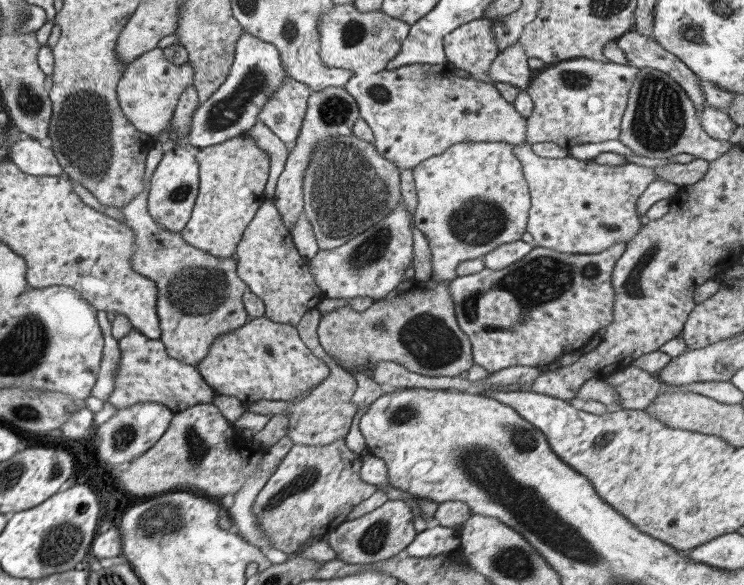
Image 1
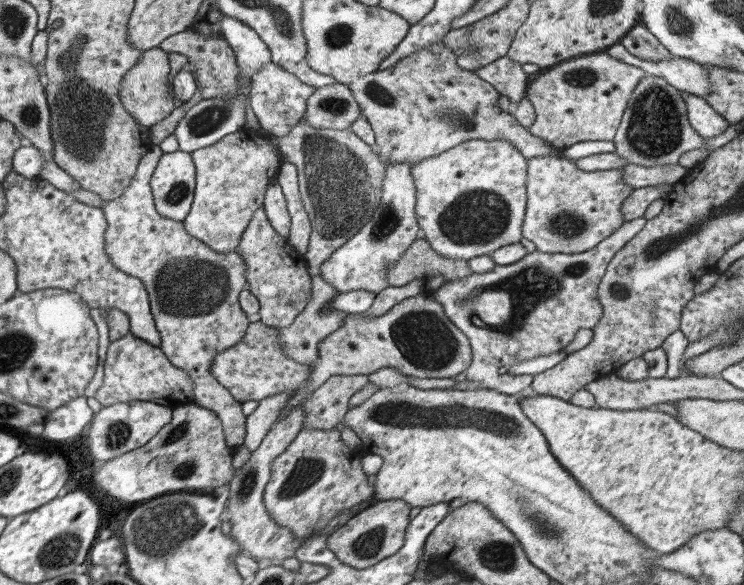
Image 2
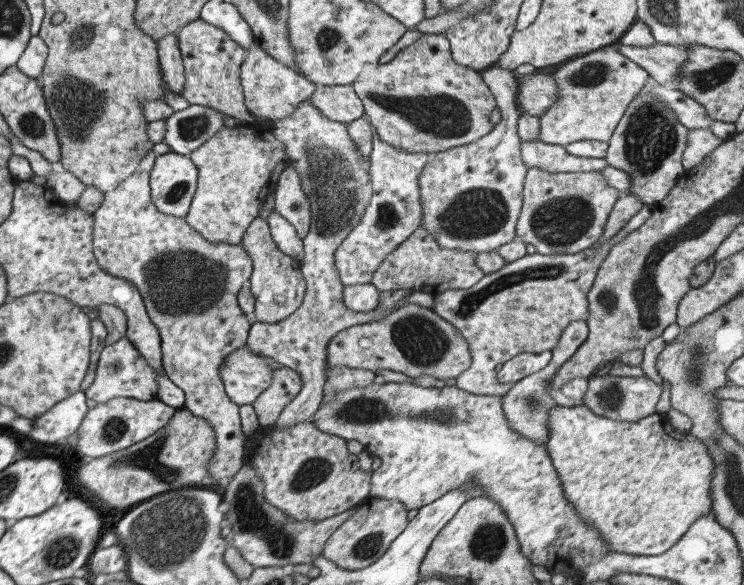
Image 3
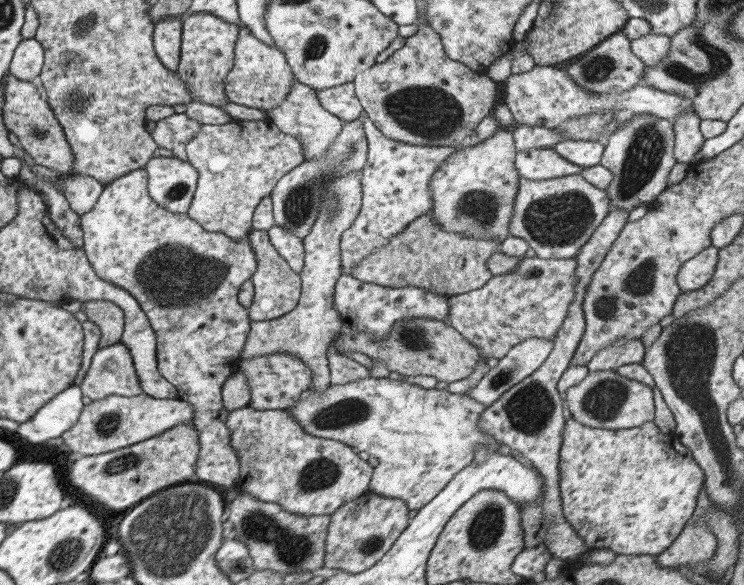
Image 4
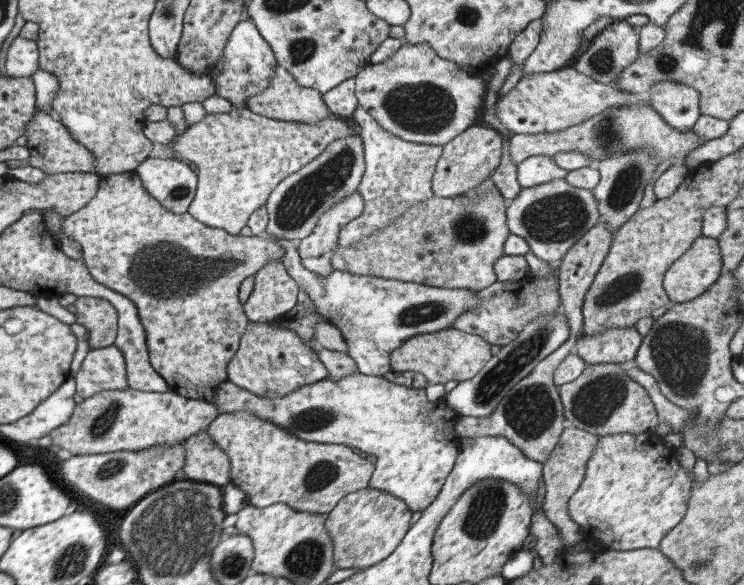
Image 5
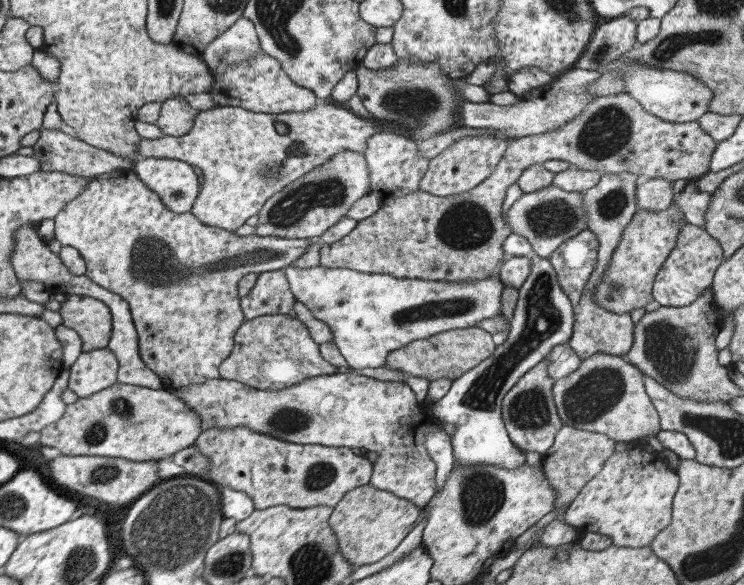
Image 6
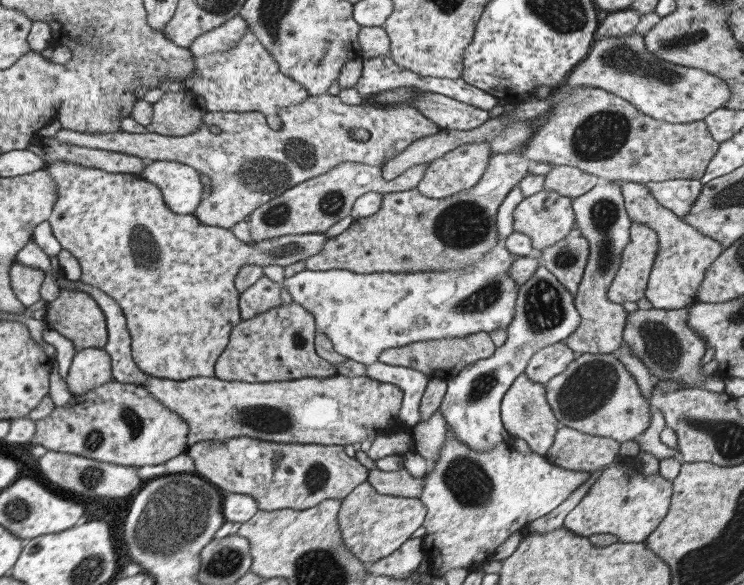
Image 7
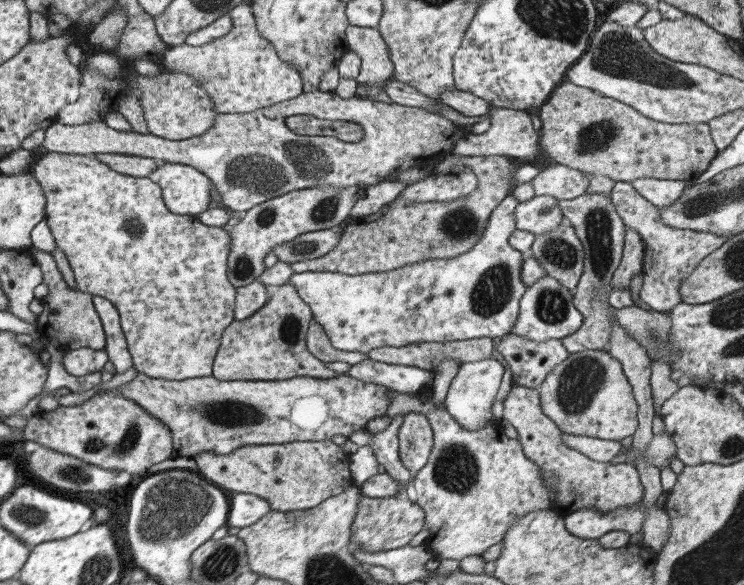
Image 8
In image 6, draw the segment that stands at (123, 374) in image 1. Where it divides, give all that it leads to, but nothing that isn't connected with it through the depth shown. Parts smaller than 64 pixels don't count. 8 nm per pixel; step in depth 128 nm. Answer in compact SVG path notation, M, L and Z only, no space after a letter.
M107 347L82 352L67 370L67 389L78 398L86 398L115 384L117 367L115 356Z

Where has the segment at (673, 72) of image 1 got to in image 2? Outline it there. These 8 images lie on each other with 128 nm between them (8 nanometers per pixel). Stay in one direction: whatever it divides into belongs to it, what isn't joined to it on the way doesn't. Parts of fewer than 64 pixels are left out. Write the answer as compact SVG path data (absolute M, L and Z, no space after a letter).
M633 25L618 41L631 55L641 60L665 60L670 53L643 25Z

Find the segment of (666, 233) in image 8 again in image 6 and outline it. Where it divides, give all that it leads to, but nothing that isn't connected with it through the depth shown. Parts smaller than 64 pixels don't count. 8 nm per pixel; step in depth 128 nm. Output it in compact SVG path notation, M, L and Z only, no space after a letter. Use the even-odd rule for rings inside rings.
M663 178L640 179L635 184L637 210L664 211L672 203L671 182ZM685 223L678 228L677 240L671 249L669 256L661 263L661 268L655 275L651 294L655 302L660 306L684 307L691 304L705 289L710 288L710 284L715 274L715 269L721 264L723 259L722 248L712 236L709 236L701 227Z

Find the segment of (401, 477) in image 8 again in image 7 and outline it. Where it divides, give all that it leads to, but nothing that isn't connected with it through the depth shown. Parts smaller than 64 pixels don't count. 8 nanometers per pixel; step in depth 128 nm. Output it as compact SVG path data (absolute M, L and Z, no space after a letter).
M378 360L367 364L366 374L379 382L393 384L401 390L401 406L397 413L397 421L405 426L413 426L414 419L419 416L419 402L423 397L429 378L418 370L383 364Z

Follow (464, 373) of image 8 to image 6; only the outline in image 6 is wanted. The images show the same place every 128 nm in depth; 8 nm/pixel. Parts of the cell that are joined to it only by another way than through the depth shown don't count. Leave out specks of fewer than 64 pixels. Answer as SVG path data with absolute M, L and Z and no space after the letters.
M531 253L530 271L527 278L518 288L517 301L509 321L508 335L502 344L497 345L491 356L482 360L477 366L470 368L465 374L452 380L448 392L437 402L426 406L427 418L441 422L441 424L454 424L455 432L450 436L452 459L460 466L468 464L489 464L499 468L517 468L525 463L525 455L519 448L509 440L503 421L501 421L500 404L505 394L517 383L525 372L533 368L537 363L546 358L547 353L558 344L565 344L572 335L572 324L574 322L573 306L561 290L556 279L556 272L551 263L540 256Z

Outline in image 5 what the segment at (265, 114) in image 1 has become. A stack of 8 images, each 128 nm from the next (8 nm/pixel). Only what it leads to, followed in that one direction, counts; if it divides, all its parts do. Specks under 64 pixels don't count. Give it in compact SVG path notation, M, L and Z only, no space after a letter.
M242 18L227 37L221 54L222 57L209 74L215 88L214 94L224 98L234 107L245 108L250 96L261 94L270 84L277 65L273 52L269 50L269 44L265 44L265 40L259 36L253 21Z

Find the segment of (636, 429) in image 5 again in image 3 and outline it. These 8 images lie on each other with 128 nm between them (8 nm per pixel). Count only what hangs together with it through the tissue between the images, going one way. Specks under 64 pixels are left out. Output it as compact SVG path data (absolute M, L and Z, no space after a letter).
M593 374L587 379L587 387L581 406L587 407L593 415L603 416L617 422L637 422L655 413L655 405L663 386L655 384L645 376L615 377L608 374Z

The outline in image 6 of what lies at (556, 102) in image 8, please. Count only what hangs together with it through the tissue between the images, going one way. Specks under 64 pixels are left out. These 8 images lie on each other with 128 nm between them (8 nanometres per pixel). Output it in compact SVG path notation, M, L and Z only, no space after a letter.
M618 92L617 94L608 94L607 96L595 96L594 99L581 111L579 116L573 118L569 122L554 128L551 131L542 132L541 134L515 137L514 139L508 139L506 149L503 151L499 162L492 170L490 175L483 180L483 182L477 184L471 190L462 192L461 194L454 194L451 196L433 196L428 192L416 190L410 192L405 196L395 196L385 198L379 208L367 218L357 221L356 225L349 231L349 234L341 237L335 242L329 244L322 243L319 249L319 265L325 268L346 268L349 270L355 270L357 272L364 273L385 273L386 275L401 278L417 278L421 280L437 280L445 282L463 282L471 280L483 280L486 276L492 274L492 271L496 270L502 261L503 252L502 244L506 239L506 236L510 233L510 228L506 226L502 219L502 202L505 196L505 191L511 184L516 184L518 176L523 172L530 164L539 163L542 164L546 160L564 160L571 166L581 170L599 171L600 173L631 173L637 175L640 179L653 180L654 178L663 178L663 180L669 180L673 182L675 180L688 179L692 180L705 174L708 171L710 163L710 156L715 148L716 141L713 140L703 129L697 121L691 121L686 123L670 123L664 120L658 119L656 116L649 114L632 96L625 92Z

